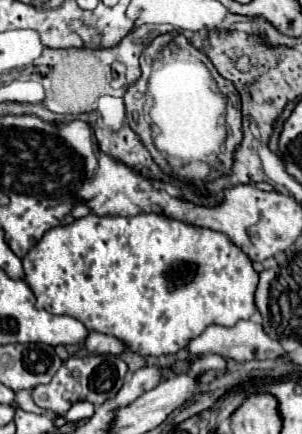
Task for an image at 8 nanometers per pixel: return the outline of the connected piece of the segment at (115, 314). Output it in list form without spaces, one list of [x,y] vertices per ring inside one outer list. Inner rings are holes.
[[[89,214],[81,220],[75,220],[69,226],[57,226],[51,228],[41,240],[39,244],[35,244],[31,248],[31,252],[27,252],[27,256],[23,258],[23,270],[25,270],[25,282],[29,284],[29,288],[33,290],[35,298],[37,298],[37,308],[47,308],[47,312],[55,312],[55,314],[67,314],[77,318],[79,322],[83,322],[89,330],[97,330],[103,334],[111,334],[115,338],[119,338],[127,350],[137,352],[141,356],[163,356],[163,354],[175,354],[183,348],[187,348],[187,342],[193,340],[195,336],[199,336],[207,326],[211,324],[219,324],[219,326],[235,326],[239,320],[247,320],[253,312],[255,312],[255,288],[259,282],[259,274],[253,270],[251,260],[221,232],[209,230],[209,228],[193,228],[185,222],[177,222],[177,220],[167,220],[165,216],[159,214],[139,214],[139,216],[95,216]],[[177,266],[185,266],[187,268],[187,276],[171,276],[171,270]]]

